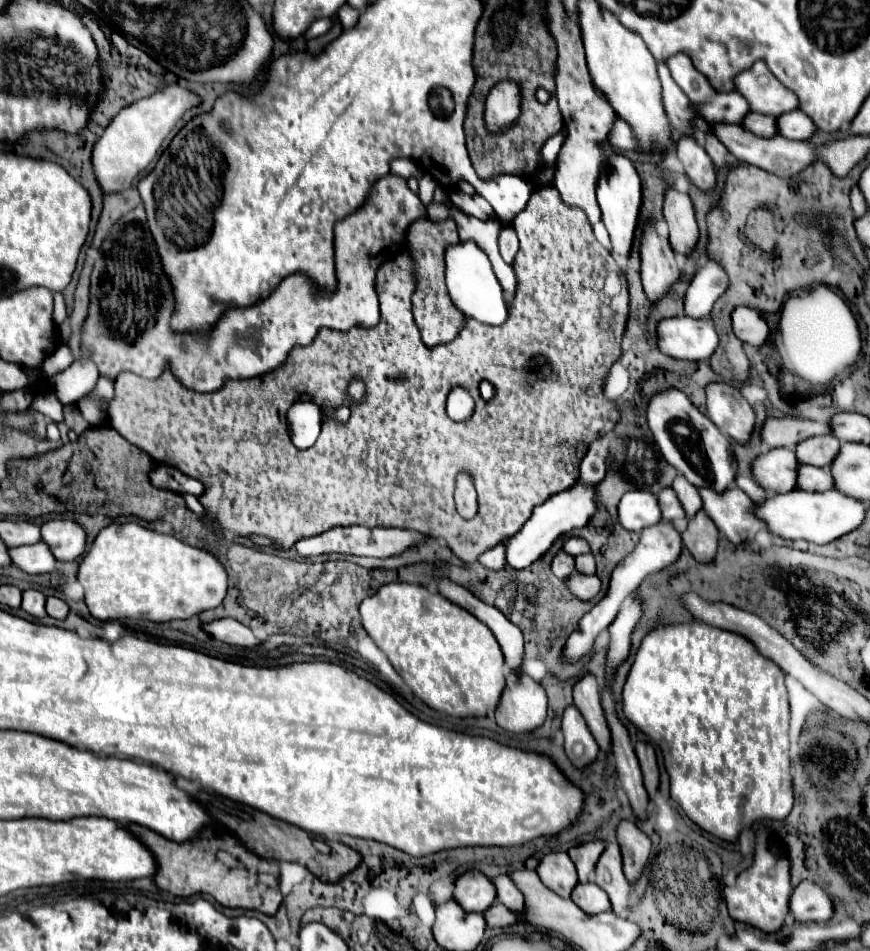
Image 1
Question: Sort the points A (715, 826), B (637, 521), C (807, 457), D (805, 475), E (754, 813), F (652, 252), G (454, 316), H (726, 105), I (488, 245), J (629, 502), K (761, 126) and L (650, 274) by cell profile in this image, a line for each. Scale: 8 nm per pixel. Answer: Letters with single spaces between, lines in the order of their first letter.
A E
B J
C
D
F L
G
H
I
K

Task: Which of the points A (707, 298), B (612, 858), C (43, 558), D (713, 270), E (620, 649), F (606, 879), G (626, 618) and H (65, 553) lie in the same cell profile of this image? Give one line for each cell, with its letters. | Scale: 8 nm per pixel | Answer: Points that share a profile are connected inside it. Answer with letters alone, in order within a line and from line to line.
A D
B F
C
E G
H

